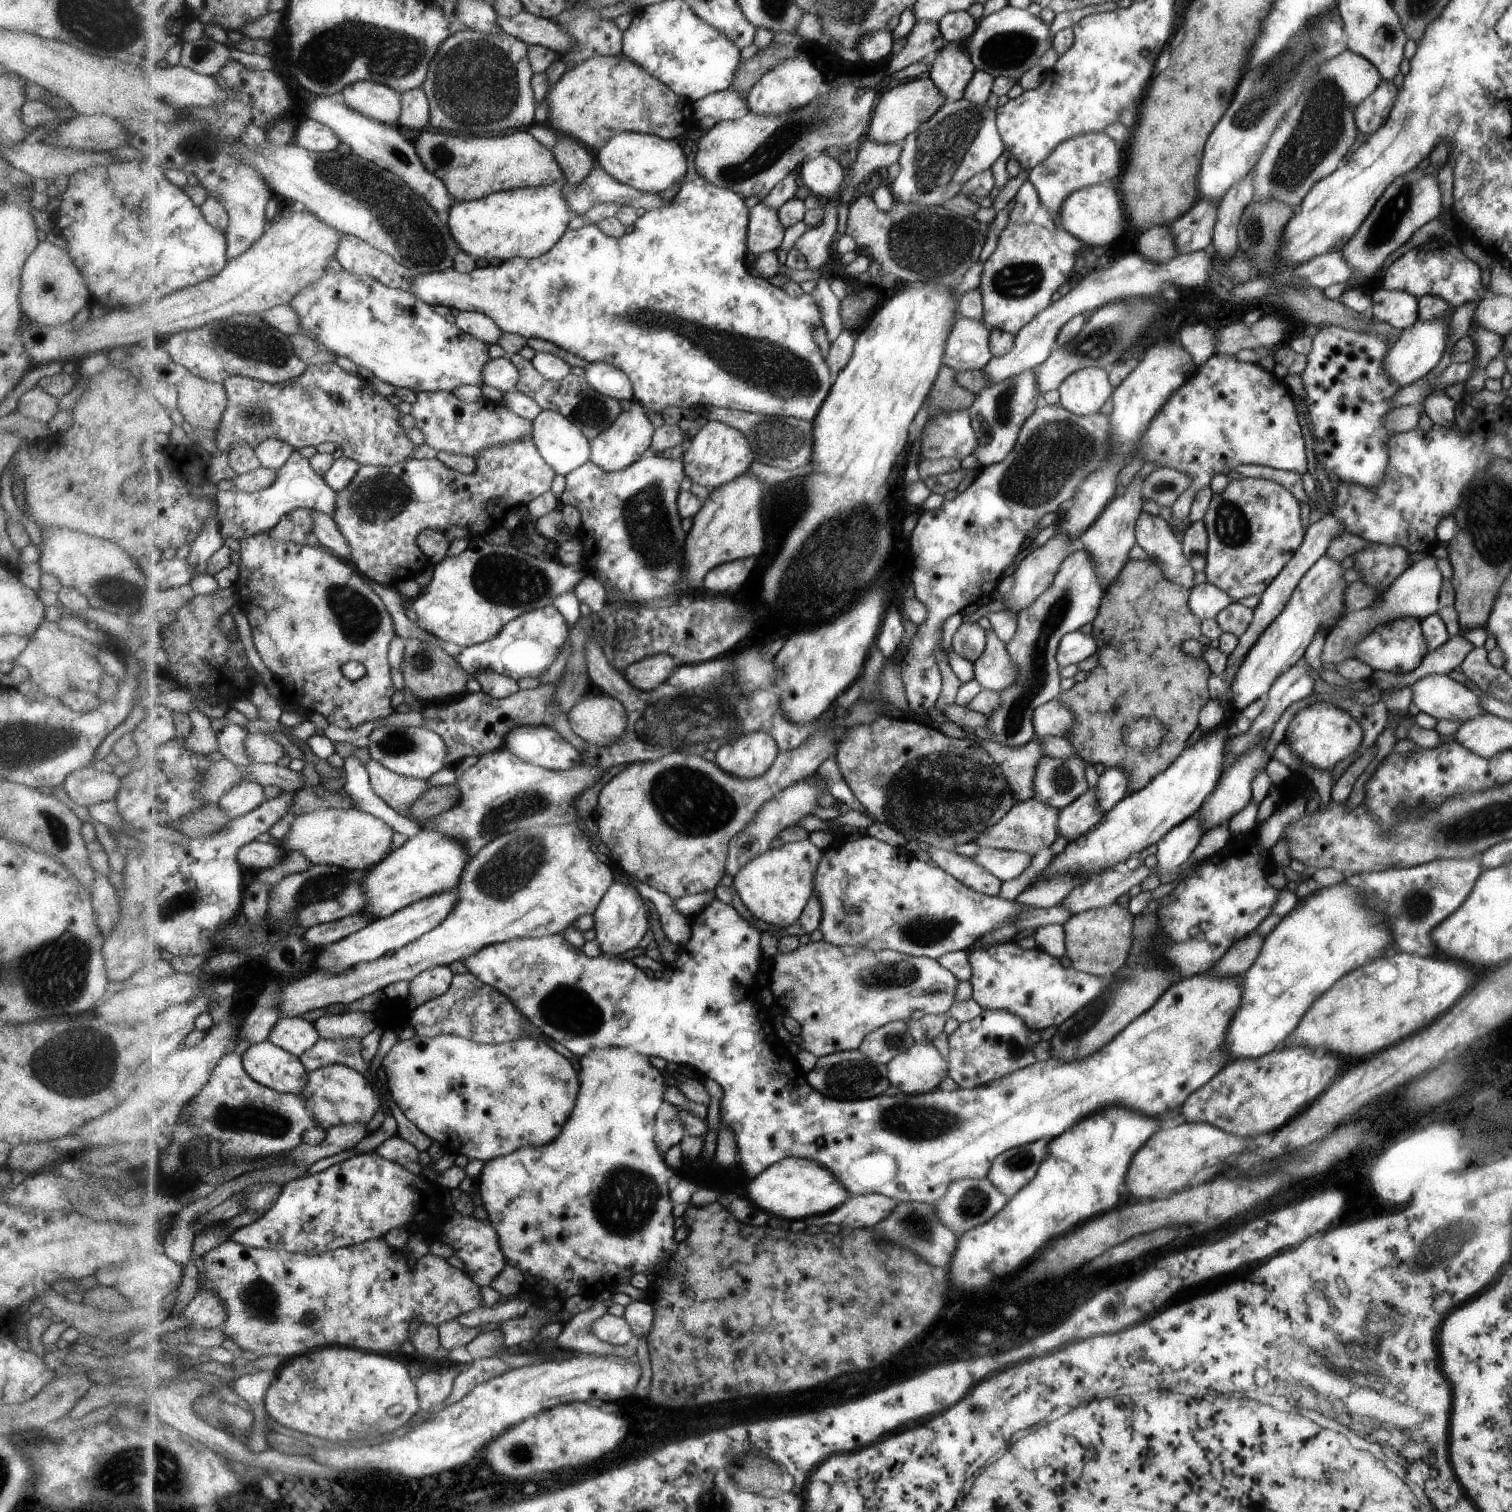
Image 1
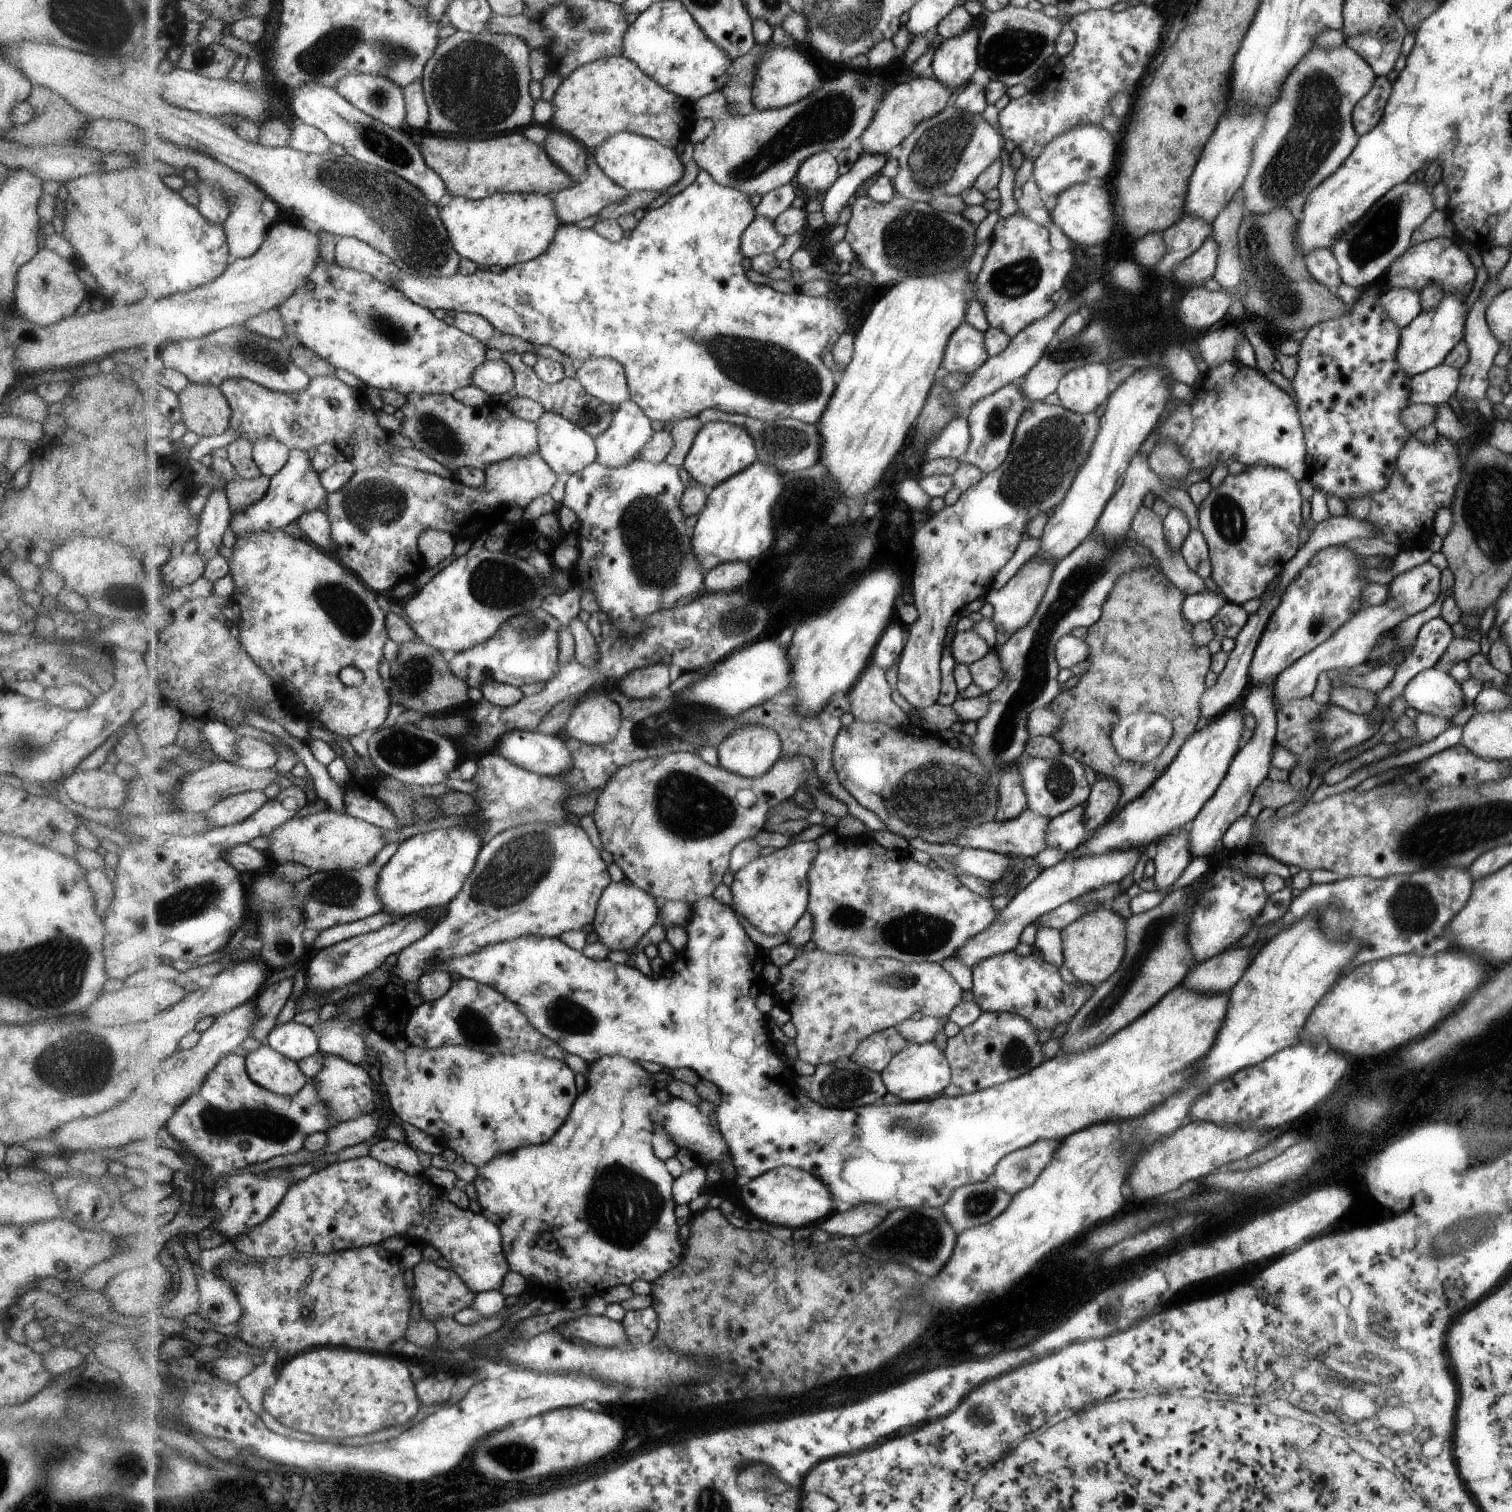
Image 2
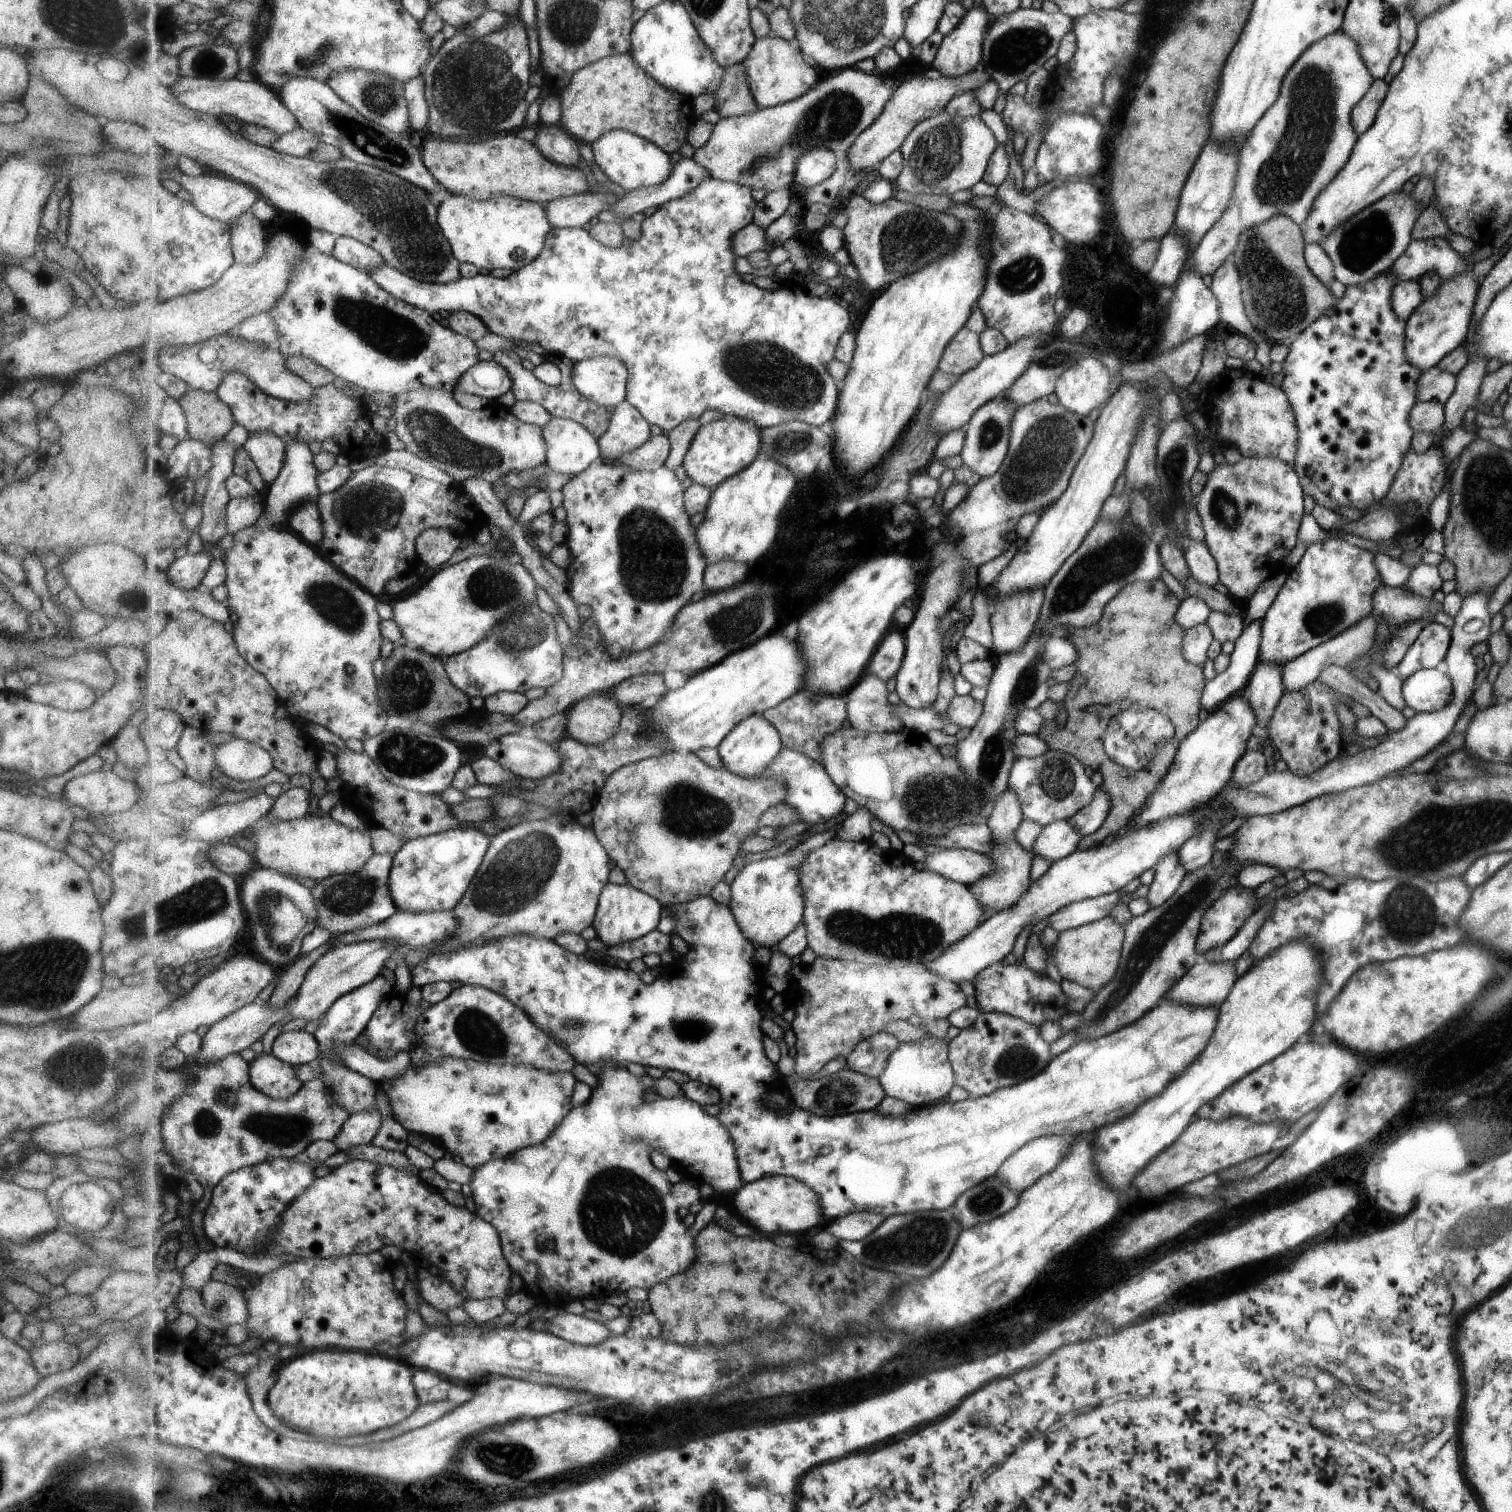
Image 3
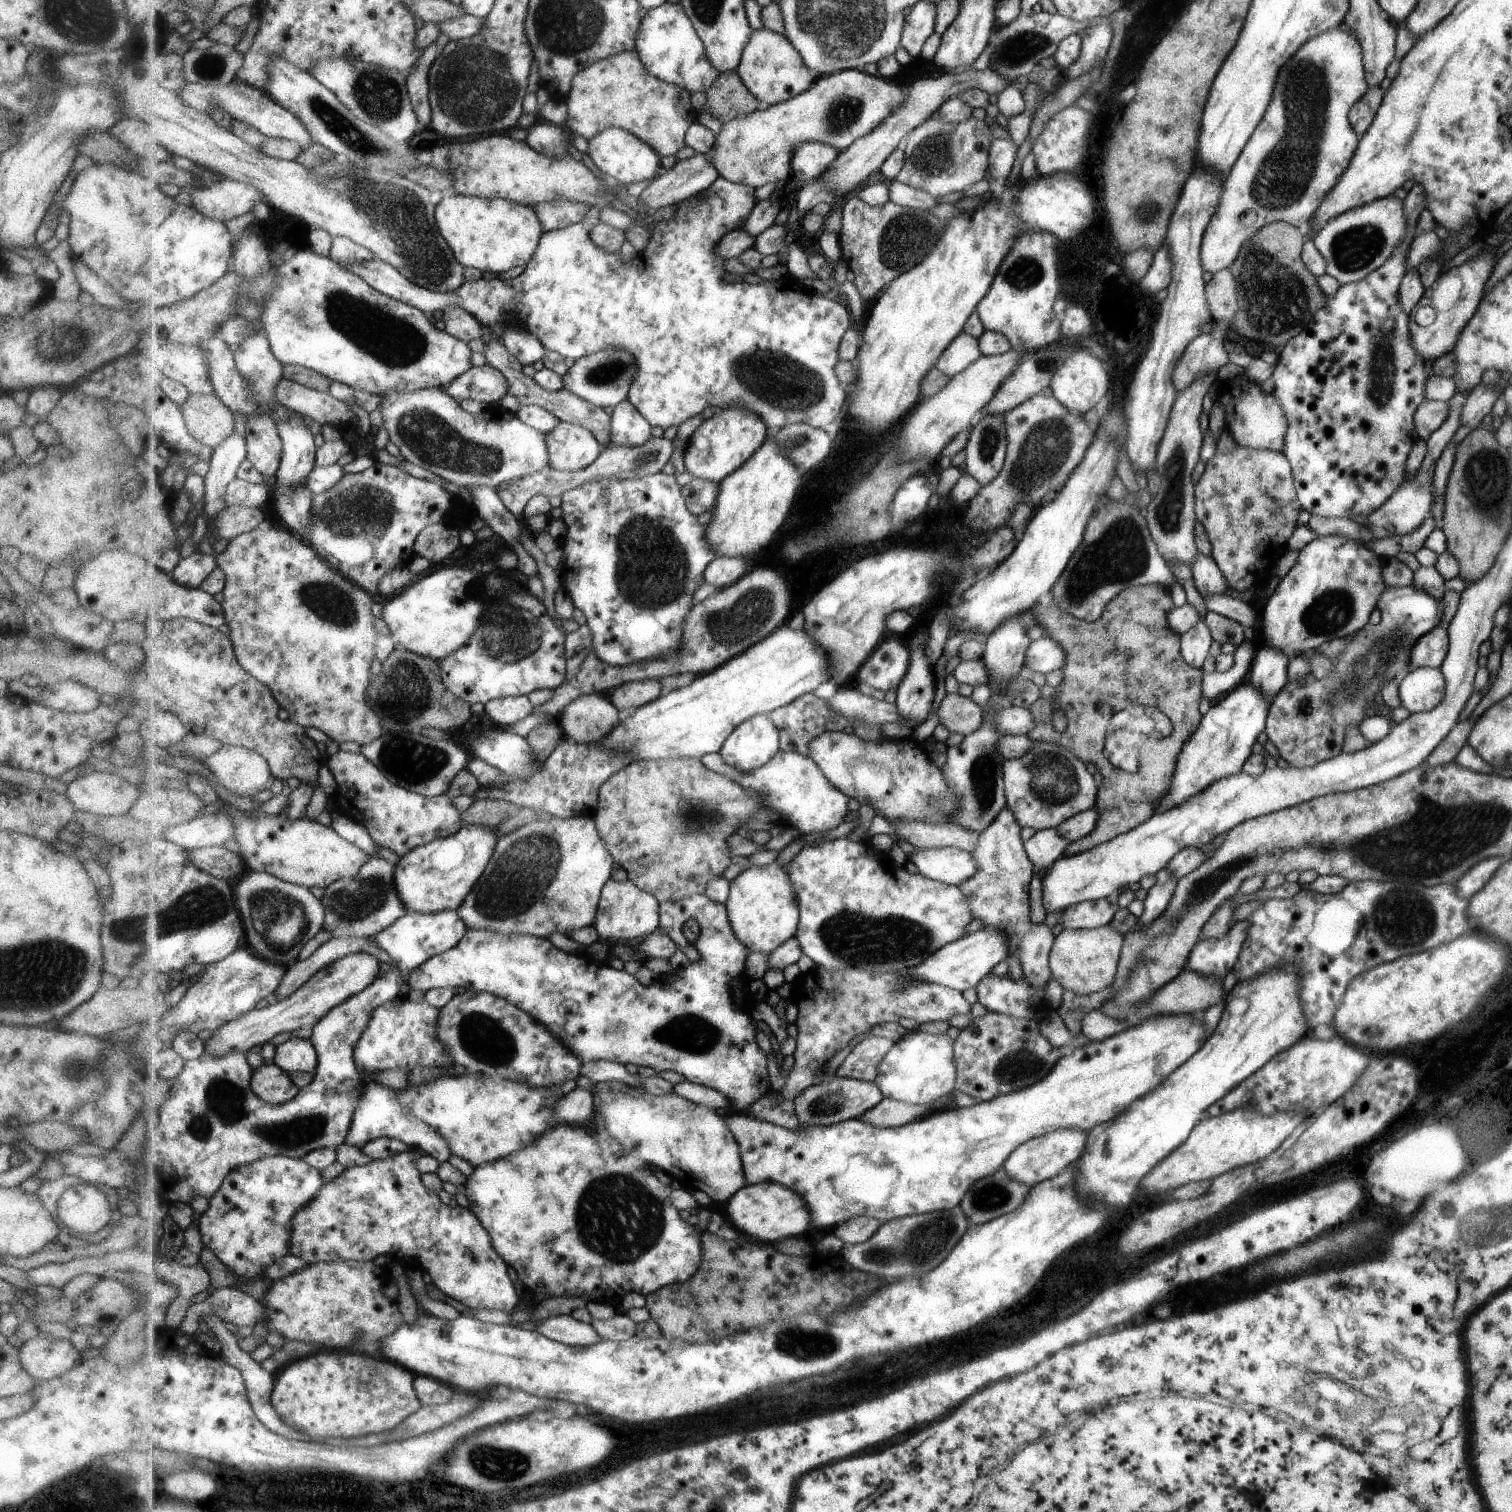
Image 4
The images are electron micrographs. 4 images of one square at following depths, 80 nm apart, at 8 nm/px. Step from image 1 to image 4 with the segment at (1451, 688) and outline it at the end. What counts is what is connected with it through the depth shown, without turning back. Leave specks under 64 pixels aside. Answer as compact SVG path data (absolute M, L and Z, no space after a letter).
M1417 667L1399 681L1400 706L1410 713L1430 711L1446 694L1446 681L1439 667Z

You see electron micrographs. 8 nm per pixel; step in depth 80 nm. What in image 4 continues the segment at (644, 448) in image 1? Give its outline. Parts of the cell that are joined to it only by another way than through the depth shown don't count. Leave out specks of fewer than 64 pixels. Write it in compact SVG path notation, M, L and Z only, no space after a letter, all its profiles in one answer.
M627 398L614 407L611 447L638 447L651 438L650 420Z

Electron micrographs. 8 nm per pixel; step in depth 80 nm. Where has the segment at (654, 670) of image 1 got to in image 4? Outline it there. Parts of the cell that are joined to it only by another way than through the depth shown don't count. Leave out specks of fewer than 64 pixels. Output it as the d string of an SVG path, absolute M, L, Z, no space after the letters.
M658 679L633 681L617 687L609 695L610 700L619 709L636 708L636 710L661 696L661 682Z

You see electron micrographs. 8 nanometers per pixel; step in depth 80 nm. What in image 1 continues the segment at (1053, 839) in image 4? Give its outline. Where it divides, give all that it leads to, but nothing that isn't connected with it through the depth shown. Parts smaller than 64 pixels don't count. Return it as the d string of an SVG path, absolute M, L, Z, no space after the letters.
M1093 764L1086 768L1087 784L1090 785L1073 802L1067 804L1058 812L1056 820L1056 831L1058 836L1075 842L1088 828L1101 820L1104 815L1099 809L1096 801L1096 784L1099 778Z

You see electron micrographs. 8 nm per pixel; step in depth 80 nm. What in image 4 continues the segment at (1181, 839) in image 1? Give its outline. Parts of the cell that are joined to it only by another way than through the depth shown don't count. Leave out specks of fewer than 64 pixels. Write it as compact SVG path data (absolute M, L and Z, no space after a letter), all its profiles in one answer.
M1164 868L1155 872L1154 876L1156 879L1154 886L1147 890L1147 897L1143 901L1143 913L1138 917L1133 927L1140 928L1141 925L1147 925L1158 918L1172 898L1176 888L1176 880Z

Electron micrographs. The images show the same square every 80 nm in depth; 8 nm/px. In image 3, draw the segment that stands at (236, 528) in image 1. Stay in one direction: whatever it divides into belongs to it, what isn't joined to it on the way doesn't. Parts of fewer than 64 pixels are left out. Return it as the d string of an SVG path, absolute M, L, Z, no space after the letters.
M299 438L288 443L285 467L273 485L269 486L265 495L263 512L259 520L253 524L255 528L283 529L283 526L290 525L291 518L299 507L309 501L317 502L321 494L318 486L320 471L315 465L316 455L311 452L308 445L307 440L299 440Z

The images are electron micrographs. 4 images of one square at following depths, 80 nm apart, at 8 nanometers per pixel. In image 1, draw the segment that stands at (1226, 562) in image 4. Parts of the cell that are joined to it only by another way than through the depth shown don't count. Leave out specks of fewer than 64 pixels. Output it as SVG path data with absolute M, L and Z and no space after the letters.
M1262 478L1229 482L1221 494L1212 494L1202 519L1206 530L1202 572L1207 583L1220 588L1233 601L1265 591L1304 539L1297 500L1283 486Z

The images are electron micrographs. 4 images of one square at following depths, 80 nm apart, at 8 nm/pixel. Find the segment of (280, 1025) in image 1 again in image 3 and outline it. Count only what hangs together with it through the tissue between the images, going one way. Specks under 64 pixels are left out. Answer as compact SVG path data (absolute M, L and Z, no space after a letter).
M292 1030L281 1033L275 1039L272 1054L295 1068L313 1064L320 1059L322 1052L314 1034L305 1030Z

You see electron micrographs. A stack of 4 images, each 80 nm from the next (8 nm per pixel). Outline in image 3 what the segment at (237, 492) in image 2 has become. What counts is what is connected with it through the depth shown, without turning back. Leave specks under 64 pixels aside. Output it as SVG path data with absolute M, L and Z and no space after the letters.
M269 485L263 491L255 490L249 496L237 496L231 498L227 511L225 512L225 520L227 520L227 534L232 537L245 530L245 528L253 527L253 524L259 520L265 502L265 495L269 490Z

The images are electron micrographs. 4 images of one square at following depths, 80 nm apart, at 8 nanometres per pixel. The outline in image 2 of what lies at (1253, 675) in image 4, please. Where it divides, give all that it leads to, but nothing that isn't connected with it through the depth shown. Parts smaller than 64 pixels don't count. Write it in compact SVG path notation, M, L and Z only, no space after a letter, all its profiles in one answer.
M1257 682L1248 686L1246 693L1241 695L1241 704L1243 711L1249 713L1255 718L1255 728L1251 740L1238 750L1226 772L1225 778L1219 784L1218 790L1206 804L1203 804L1202 810L1189 822L1189 831L1187 834L1187 852L1190 860L1197 858L1209 859L1214 854L1215 846L1219 838L1225 833L1225 830L1231 826L1239 816L1242 816L1251 802L1253 788L1264 780L1268 775L1270 756L1274 748L1274 735L1276 724L1276 709L1273 708L1273 683Z

